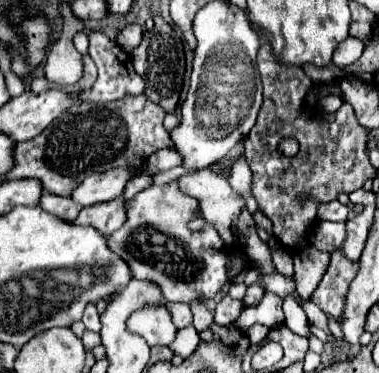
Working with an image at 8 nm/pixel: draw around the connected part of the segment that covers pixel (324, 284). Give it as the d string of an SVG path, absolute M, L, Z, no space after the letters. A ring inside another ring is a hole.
M335 250L329 260L329 268L313 292L311 300L325 312L333 314L337 320L343 318L345 296L351 280L359 270L359 262L351 262L341 250Z

